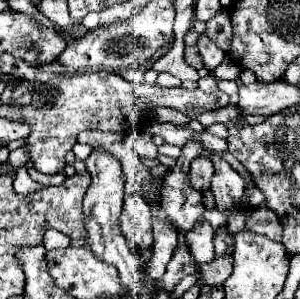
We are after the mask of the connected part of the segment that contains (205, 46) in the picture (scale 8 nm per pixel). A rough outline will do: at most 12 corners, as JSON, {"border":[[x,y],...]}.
{"border":[[209,38],[197,40],[207,70],[215,70],[225,54]]}

